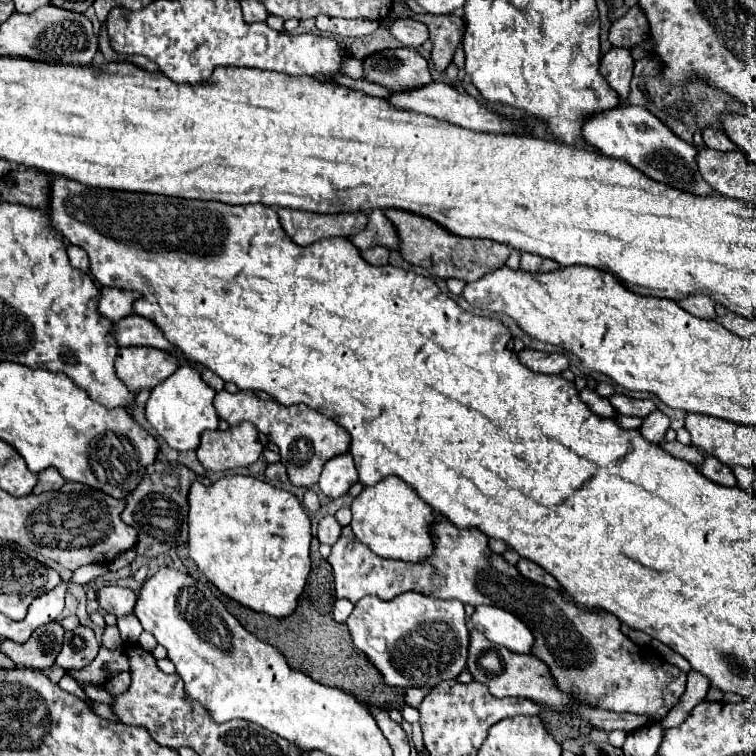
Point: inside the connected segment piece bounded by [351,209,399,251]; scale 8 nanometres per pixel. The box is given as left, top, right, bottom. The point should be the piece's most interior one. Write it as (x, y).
(379, 231)

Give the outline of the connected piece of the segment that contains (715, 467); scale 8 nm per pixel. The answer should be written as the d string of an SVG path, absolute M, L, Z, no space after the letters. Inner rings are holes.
M707 457L705 463L701 465L701 473L707 479L711 479L711 481L715 481L719 485L725 485L725 487L735 487L737 485L737 479L735 479L731 467L721 463L717 457Z

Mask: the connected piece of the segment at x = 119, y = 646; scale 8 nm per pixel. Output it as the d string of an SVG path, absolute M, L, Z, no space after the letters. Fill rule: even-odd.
M116 625L105 628L101 644L110 650L123 650L125 644Z

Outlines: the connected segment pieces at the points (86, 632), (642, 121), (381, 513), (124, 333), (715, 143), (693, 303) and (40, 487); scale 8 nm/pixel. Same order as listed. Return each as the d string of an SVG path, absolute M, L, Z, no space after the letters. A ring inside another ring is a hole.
M79 625L77 629L65 633L65 643L55 663L63 669L83 669L97 657L97 651L99 643L93 629Z
M623 105L607 113L597 113L591 117L591 121L587 121L587 125L583 125L583 137L587 137L587 143L593 145L599 153L627 161L653 181L699 197L715 195L715 191L703 181L697 171L695 147L679 139L661 119L651 115L645 107Z
M387 477L373 487L365 487L351 505L351 529L373 553L387 559L423 561L433 551L431 523L435 511L399 477Z
M127 315L123 319L119 319L113 329L111 335L115 337L119 347L135 347L135 345L143 345L143 347L155 347L155 349L163 349L163 351L173 351L173 345L163 337L163 333L147 319L139 317L139 315Z
M713 125L703 129L703 141L705 141L707 147L717 149L717 151L733 151L733 149L737 149L737 145L725 135L725 131L721 127L713 127Z
M691 295L679 301L679 305L699 319L709 319L709 321L715 319L715 301L707 295Z
M51 467L51 469L45 469L43 473L39 473L39 481L37 481L33 493L35 493L35 495L41 495L41 493L45 493L45 491L61 489L63 483L65 483L65 479L61 477L61 473L59 473L55 467Z

